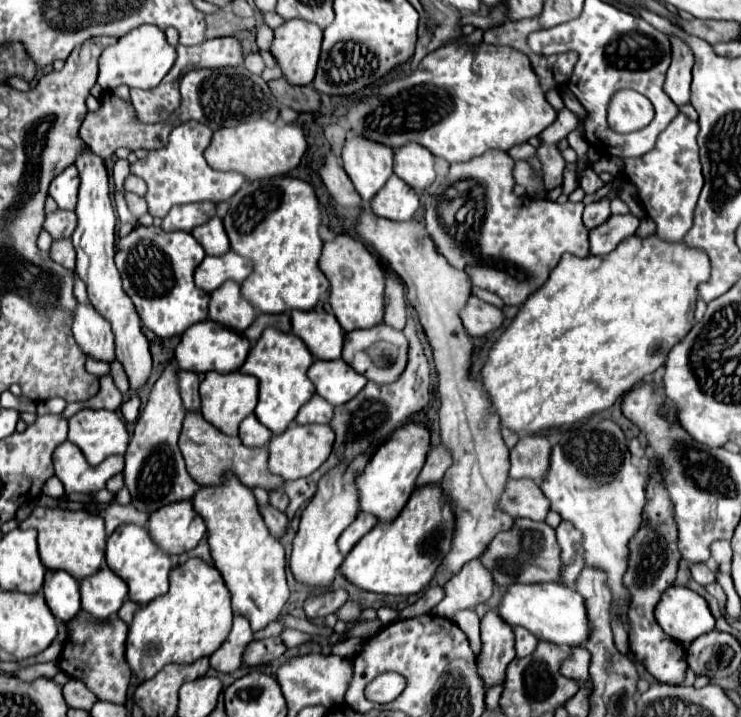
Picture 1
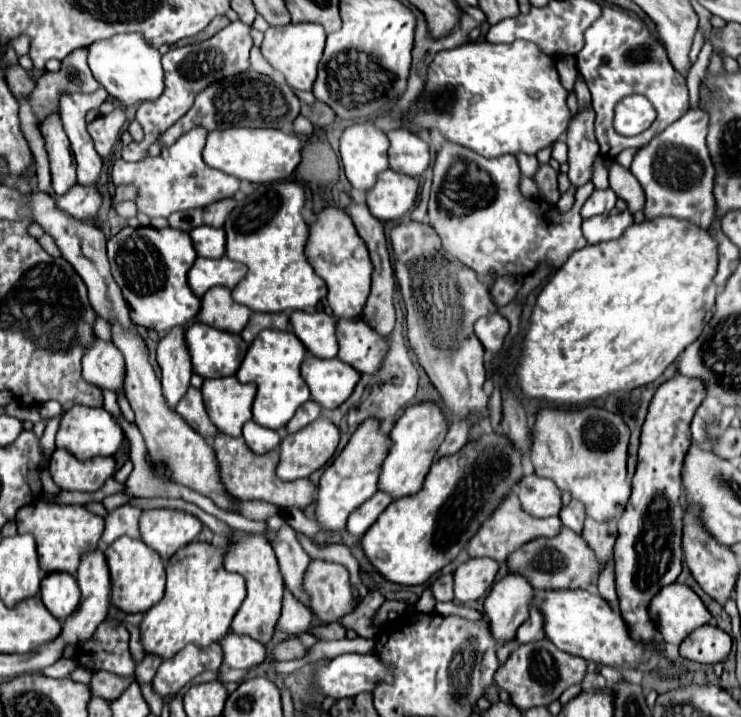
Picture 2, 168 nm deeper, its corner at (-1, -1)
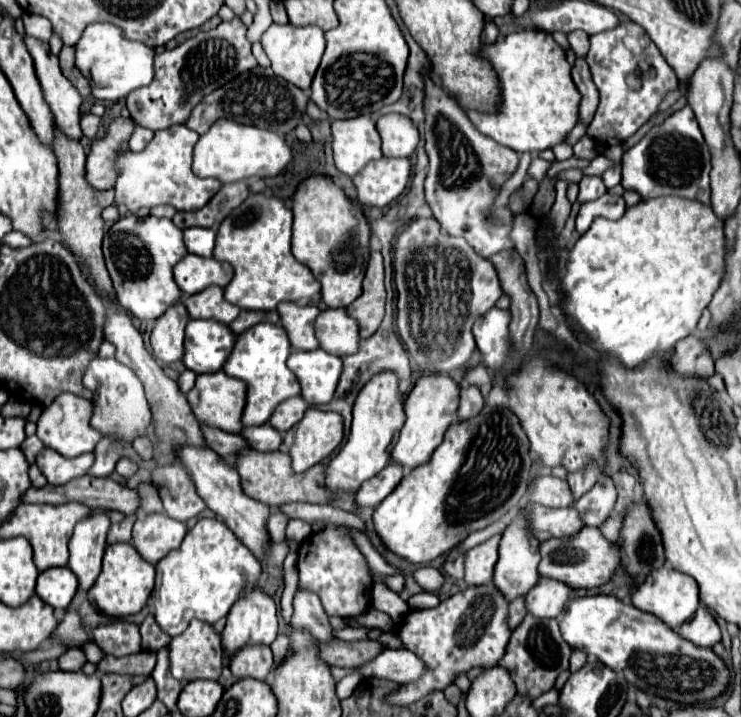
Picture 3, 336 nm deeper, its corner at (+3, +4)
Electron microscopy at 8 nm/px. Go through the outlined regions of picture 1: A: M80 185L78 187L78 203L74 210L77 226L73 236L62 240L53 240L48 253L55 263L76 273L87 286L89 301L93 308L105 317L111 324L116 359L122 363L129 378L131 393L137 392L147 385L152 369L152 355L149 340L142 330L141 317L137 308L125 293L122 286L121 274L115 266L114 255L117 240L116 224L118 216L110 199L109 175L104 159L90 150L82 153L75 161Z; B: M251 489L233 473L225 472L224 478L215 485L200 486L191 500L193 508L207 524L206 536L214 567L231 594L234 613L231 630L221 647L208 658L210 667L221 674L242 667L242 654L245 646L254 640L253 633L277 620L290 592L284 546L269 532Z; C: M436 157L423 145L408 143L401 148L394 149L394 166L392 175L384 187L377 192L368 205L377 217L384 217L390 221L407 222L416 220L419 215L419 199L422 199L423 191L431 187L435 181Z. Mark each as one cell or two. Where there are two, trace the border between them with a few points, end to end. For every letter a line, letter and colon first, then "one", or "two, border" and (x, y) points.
A: two, border (70, 237), (75, 252), (74, 271)
B: two, border (234, 614), (243, 615), (254, 631)
C: two, border (394, 174), (408, 184), (421, 195)

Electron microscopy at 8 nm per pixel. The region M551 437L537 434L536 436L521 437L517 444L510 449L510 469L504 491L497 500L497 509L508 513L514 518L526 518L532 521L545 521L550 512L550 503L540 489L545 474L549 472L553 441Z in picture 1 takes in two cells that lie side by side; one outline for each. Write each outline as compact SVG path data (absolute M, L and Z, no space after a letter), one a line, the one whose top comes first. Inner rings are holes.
M537 434L536 436L521 437L517 444L510 449L511 479L529 479L536 484L543 482L549 472L553 441L551 437Z
M508 479L504 491L497 500L497 509L508 513L514 518L526 518L532 521L545 521L550 512L550 503L547 497L543 495L540 484L529 479Z

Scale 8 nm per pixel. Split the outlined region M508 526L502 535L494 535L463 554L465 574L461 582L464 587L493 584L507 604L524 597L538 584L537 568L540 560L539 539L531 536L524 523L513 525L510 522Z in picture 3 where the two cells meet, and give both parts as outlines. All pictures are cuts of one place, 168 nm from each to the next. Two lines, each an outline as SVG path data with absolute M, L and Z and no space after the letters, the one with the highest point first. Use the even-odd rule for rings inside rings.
M509 523L509 527L501 535L499 542L499 558L494 567L494 574L491 584L497 592L503 596L503 600L507 604L511 603L518 597L524 597L538 584L539 574L537 571L539 556L539 539L531 536L524 523L522 525L513 525Z
M494 535L463 554L465 574L461 583L464 587L491 584L499 558L500 541L501 535Z

